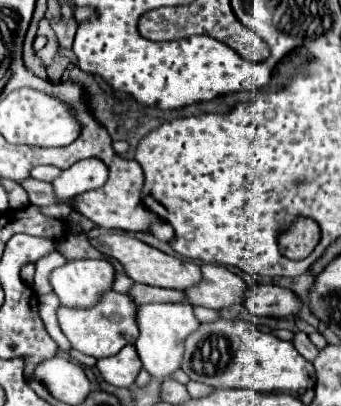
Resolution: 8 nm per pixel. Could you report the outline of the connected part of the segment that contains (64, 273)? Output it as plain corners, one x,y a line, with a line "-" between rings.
70,261
50,273
50,285
66,307
94,307
104,293
112,291
116,269
104,261

